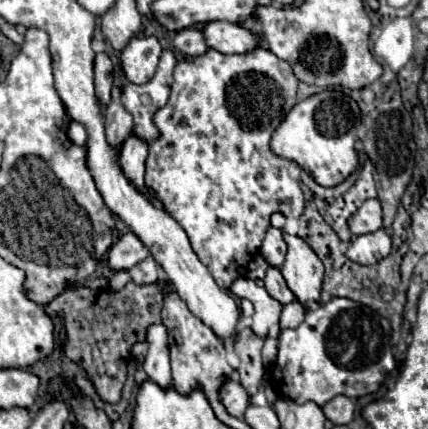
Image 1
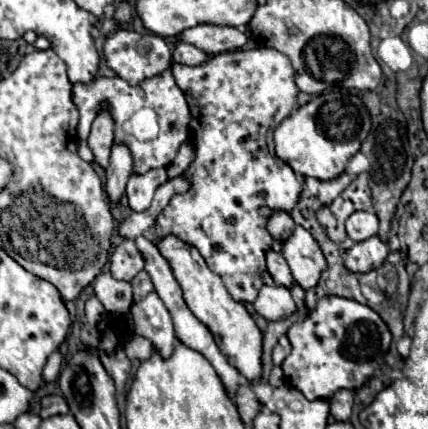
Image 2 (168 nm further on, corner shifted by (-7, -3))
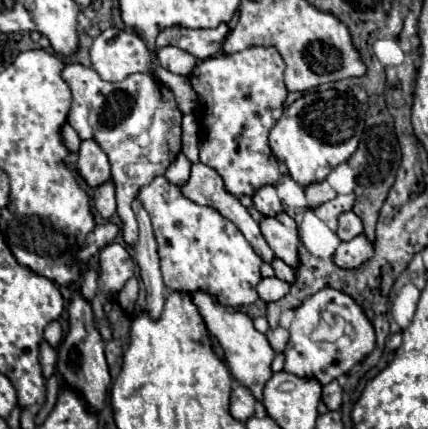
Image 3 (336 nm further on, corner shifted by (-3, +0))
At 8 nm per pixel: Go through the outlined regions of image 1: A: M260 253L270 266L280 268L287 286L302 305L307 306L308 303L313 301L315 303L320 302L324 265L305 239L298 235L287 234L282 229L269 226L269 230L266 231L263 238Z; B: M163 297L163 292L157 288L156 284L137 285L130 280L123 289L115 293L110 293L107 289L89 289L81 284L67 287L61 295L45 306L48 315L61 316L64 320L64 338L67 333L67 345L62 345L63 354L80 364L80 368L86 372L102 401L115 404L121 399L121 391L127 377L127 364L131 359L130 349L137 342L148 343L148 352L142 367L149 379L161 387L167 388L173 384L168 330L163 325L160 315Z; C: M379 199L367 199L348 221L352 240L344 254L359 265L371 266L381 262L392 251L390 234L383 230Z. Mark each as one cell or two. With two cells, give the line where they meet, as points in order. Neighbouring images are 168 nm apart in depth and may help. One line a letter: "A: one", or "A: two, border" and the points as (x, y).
A: two, border (283, 231), (282, 238), (287, 248), (280, 267)
B: two, border (161, 323), (154, 322), (146, 329), (145, 341)
C: two, border (382, 228), (367, 232), (353, 237)

